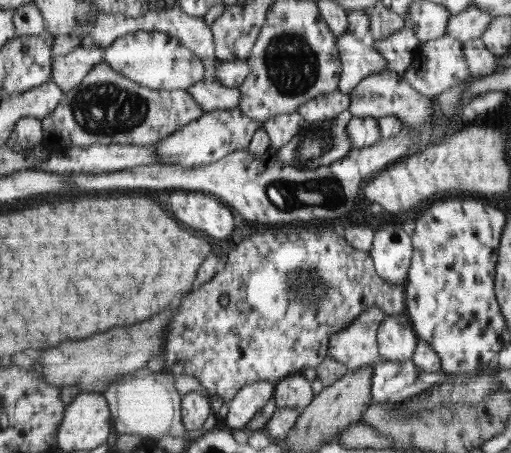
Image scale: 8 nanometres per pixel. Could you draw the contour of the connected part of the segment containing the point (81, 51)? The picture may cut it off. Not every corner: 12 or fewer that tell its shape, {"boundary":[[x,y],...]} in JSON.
{"boundary":[[96,44],[54,58],[51,79],[63,93],[78,88],[102,62]]}

